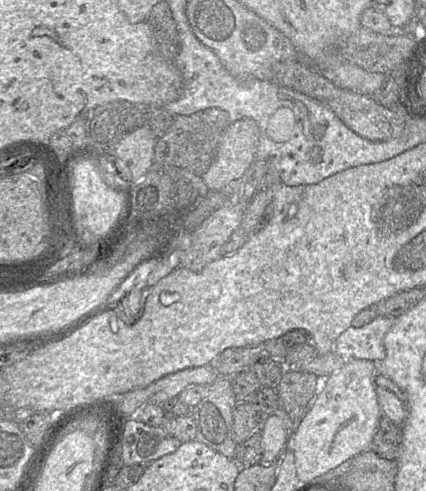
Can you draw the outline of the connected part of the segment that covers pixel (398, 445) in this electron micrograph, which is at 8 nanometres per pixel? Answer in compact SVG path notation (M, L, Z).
M382 415L368 450L372 450L383 459L397 461L402 450L402 442L402 427Z

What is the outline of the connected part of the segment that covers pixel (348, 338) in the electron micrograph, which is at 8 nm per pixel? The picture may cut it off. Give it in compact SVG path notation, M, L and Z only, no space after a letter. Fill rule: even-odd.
M377 316L370 323L360 327L349 327L337 338L333 351L345 359L368 359L380 363L385 357L384 338L397 317Z

